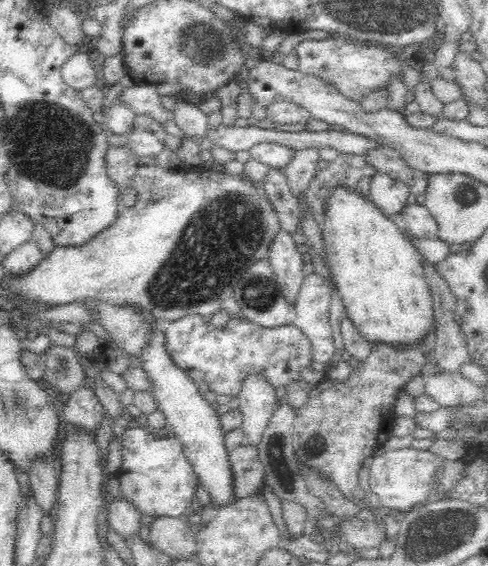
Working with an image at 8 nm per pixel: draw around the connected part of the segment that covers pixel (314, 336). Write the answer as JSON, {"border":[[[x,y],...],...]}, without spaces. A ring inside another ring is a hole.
{"border":[[[308,271],[303,279],[300,295],[296,301],[296,307],[291,315],[291,322],[310,340],[313,359],[320,364],[330,366],[337,358],[338,349],[334,347],[334,338],[330,329],[330,304],[332,301],[331,287],[320,275]]]}

